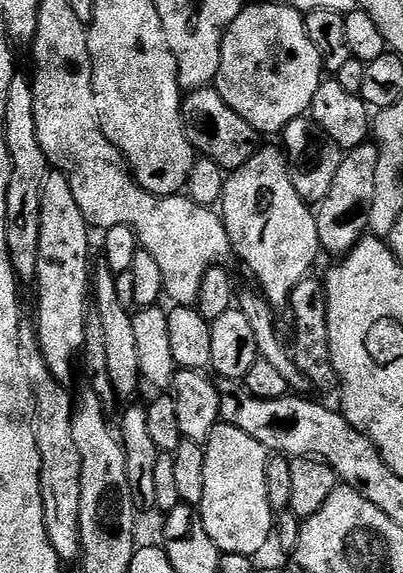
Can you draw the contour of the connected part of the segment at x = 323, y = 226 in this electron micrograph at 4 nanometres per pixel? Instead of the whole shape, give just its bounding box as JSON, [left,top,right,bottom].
[316,143,379,259]

